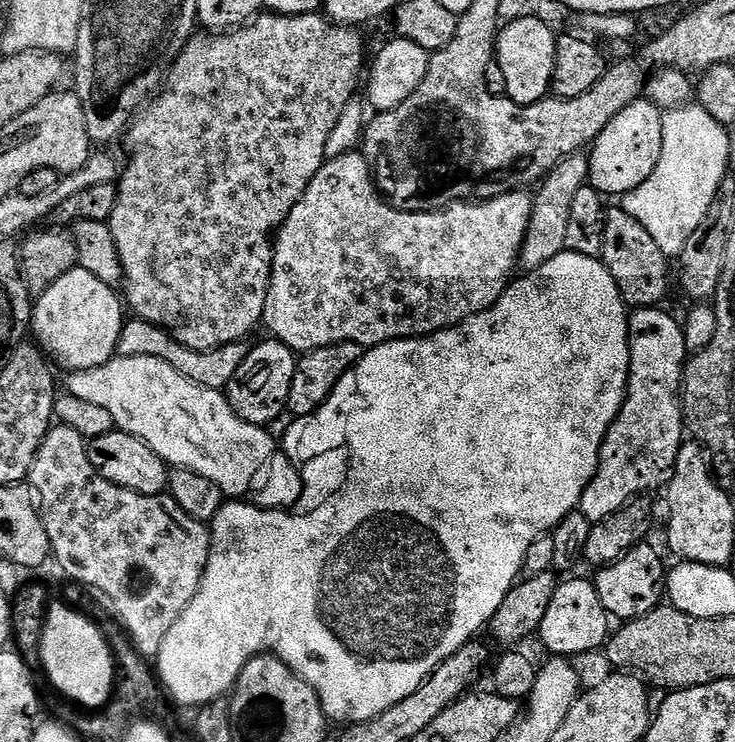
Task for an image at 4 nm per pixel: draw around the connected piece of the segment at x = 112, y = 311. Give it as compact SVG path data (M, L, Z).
M72 268L37 297L30 325L33 337L36 336L41 349L68 372L104 365L119 349L126 319L123 301L115 292L111 285L95 278L85 268Z

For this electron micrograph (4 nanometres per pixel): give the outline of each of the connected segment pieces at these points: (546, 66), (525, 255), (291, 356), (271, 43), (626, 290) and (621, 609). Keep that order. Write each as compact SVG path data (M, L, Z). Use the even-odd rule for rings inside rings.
M535 14L522 16L517 20L507 21L501 27L499 36L496 37L495 63L498 65L498 74L504 79L503 91L509 100L521 106L537 104L552 92L552 76L556 70L556 41L557 33L552 33L552 28L544 20L539 20Z
M584 154L568 156L559 166L552 169L539 185L532 206L532 222L520 251L519 267L525 273L538 270L538 266L546 266L550 258L566 249L566 232L570 227L570 210L574 207L574 198L578 190L589 183L589 157Z
M268 338L265 344L253 347L246 362L238 366L238 374L234 374L232 383L226 389L226 395L232 401L234 411L251 424L272 426L280 415L288 412L290 388L294 382L297 363L297 353L287 348L281 340Z
M311 12L310 14L302 14L301 16L278 16L275 14L261 14L251 22L235 29L225 30L219 34L204 34L208 36L193 35L187 46L182 50L182 54L172 66L172 71L166 80L166 87L139 113L138 119L133 123L132 127L126 133L126 141L128 140L128 148L132 151L132 161L127 161L126 167L123 169L122 175L118 181L120 194L116 209L110 221L110 227L114 234L114 242L118 246L120 261L124 266L124 276L126 279L126 289L128 288L128 298L126 296L126 304L129 309L133 308L135 315L139 319L157 324L160 328L172 333L172 336L178 342L182 342L186 346L190 346L199 352L209 352L215 348L221 348L227 344L238 344L247 341L248 335L257 327L261 327L264 311L266 310L266 302L268 298L268 288L272 285L272 258L274 253L274 237L284 220L294 206L306 194L306 190L310 186L310 182L314 182L314 174L318 174L318 170L322 170L324 161L328 159L326 154L326 144L330 139L330 134L334 132L338 120L342 116L348 103L354 100L357 95L356 87L361 87L362 77L366 72L366 62L364 66L364 40L359 36L355 27L346 24L336 24L335 21L328 19L327 15L320 12Z
M609 207L607 213L602 259L619 283L620 297L632 310L663 305L668 296L670 257L660 249L658 242L654 242L654 238L650 238L650 230L646 230L638 218L630 218L623 207Z
M652 542L635 544L622 558L613 564L605 564L594 576L594 583L598 590L598 598L602 598L602 606L607 610L609 617L617 621L627 622L637 620L650 610L661 607L666 600L666 567L660 557L658 549Z

